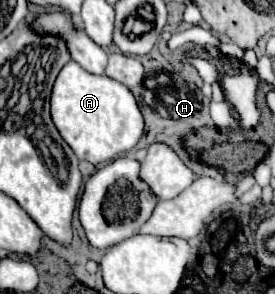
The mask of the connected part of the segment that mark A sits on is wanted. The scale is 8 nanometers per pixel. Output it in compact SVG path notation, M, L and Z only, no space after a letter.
M68 61L56 77L50 99L52 121L78 159L100 165L130 151L144 133L144 119L128 87L106 75L92 75Z

